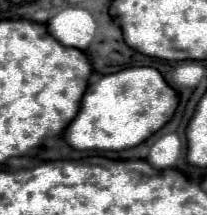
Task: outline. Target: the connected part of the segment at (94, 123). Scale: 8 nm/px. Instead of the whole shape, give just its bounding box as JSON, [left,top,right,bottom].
[63,68,179,150]

